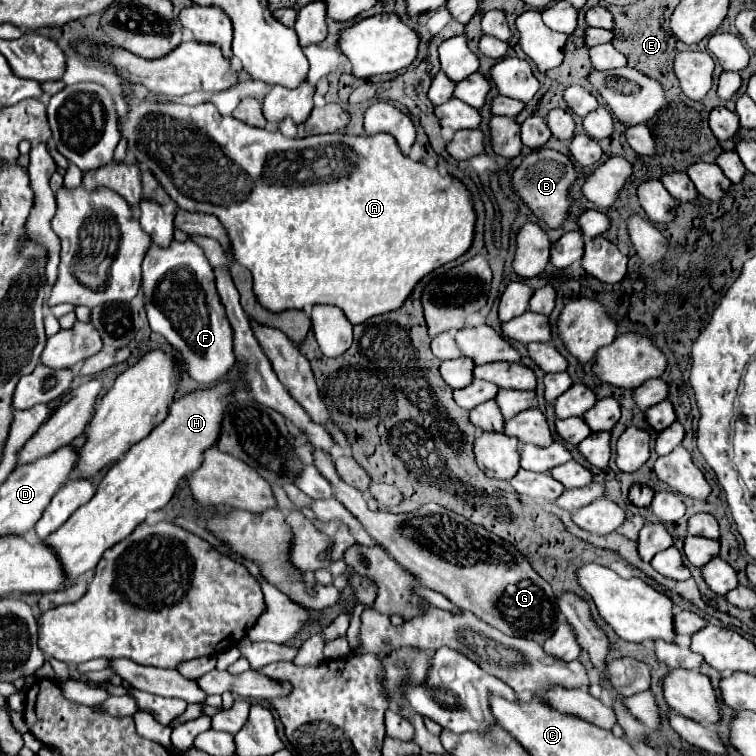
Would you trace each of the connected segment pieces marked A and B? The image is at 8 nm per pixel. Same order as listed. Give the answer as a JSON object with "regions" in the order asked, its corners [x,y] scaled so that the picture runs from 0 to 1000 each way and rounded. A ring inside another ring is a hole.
{"regions":[[[[164,127],[169,138],[169,151],[156,153],[156,172],[159,180],[169,188],[169,198],[177,204],[183,217],[193,217],[193,222],[204,230],[204,235],[212,241],[212,246],[222,254],[222,259],[235,270],[235,275],[249,280],[270,280],[283,283],[291,296],[296,299],[304,325],[307,325],[307,341],[328,354],[336,368],[336,389],[339,397],[352,405],[352,410],[373,413],[415,402],[439,402],[447,405],[458,421],[466,429],[476,429],[497,415],[508,415],[516,410],[529,407],[550,373],[571,360],[574,354],[603,344],[611,339],[627,315],[627,272],[622,265],[622,254],[608,238],[601,238],[598,233],[585,233],[577,222],[566,222],[558,214],[548,214],[540,206],[529,204],[524,185],[516,177],[495,177],[495,180],[463,180],[463,177],[423,177],[423,180],[407,180],[407,183],[381,183],[373,175],[354,175],[336,167],[328,167],[310,153],[291,153],[288,143],[280,135],[262,138],[262,140],[246,140],[235,135],[206,135],[206,132],[185,132],[180,127]]],[[[712,196],[712,198],[696,204],[690,209],[688,220],[675,233],[680,257],[725,302],[738,302],[749,291],[749,283],[751,283],[751,275],[754,275],[751,251],[759,243],[759,238],[762,238],[762,225],[759,225],[754,209],[735,201],[735,198],[728,198],[728,196]]]]}

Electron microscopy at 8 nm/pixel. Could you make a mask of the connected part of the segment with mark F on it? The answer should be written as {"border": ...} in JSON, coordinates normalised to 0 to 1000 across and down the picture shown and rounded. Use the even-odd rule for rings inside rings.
{"border":[[[233,317],[222,331],[198,325],[188,347],[188,378],[198,434],[214,442],[241,468],[251,500],[265,511],[291,505],[310,487],[312,471],[307,460],[307,434],[288,394],[286,368],[270,331],[257,320],[241,323]]]}

